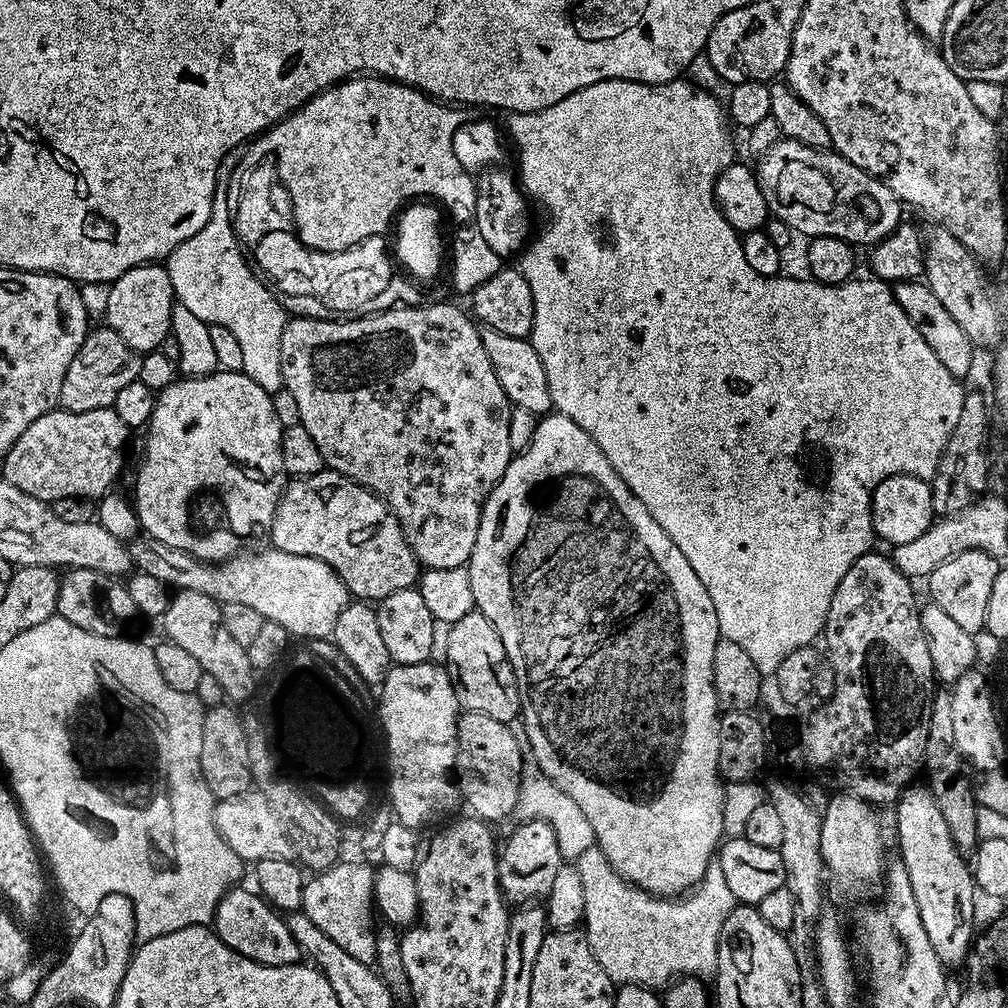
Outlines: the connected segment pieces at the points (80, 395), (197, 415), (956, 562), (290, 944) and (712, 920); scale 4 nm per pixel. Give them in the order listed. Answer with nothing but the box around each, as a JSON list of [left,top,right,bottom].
[[59,326,140,412],[134,370,288,562],[927,550,1001,634],[214,886,301,966],[574,846,738,990]]

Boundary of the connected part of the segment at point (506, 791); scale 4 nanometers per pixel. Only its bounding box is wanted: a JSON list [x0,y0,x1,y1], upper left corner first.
[454,712,526,822]

